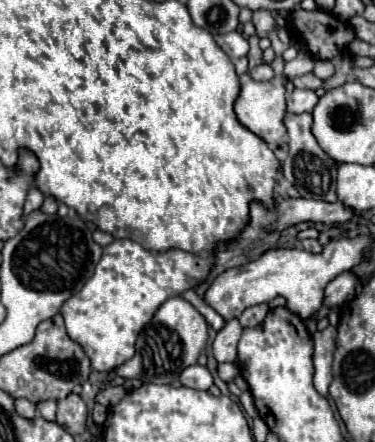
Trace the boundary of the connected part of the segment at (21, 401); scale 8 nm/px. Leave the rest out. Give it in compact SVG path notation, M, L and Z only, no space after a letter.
M18 398L16 400L16 412L24 418L33 419L36 416L36 408L32 402L28 402L26 398Z

